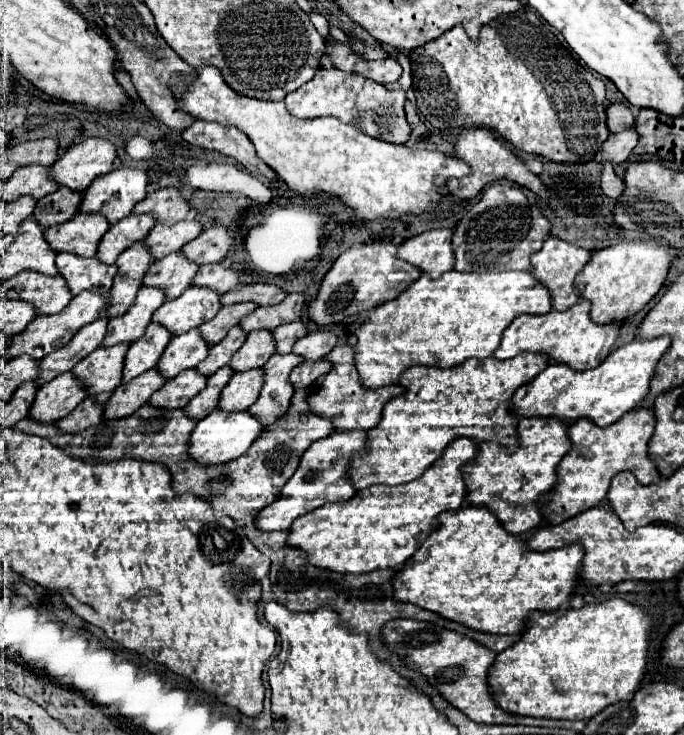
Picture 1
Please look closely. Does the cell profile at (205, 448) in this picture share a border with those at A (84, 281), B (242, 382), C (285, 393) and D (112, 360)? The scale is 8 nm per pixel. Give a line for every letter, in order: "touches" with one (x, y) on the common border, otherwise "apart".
A: apart
B: touches (232, 410)
C: touches (256, 417)
D: apart

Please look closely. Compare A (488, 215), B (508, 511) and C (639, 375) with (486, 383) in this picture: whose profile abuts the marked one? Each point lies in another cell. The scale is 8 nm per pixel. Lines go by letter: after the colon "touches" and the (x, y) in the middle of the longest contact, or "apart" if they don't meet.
A: apart
B: touches (487, 441)
C: touches (523, 385)

